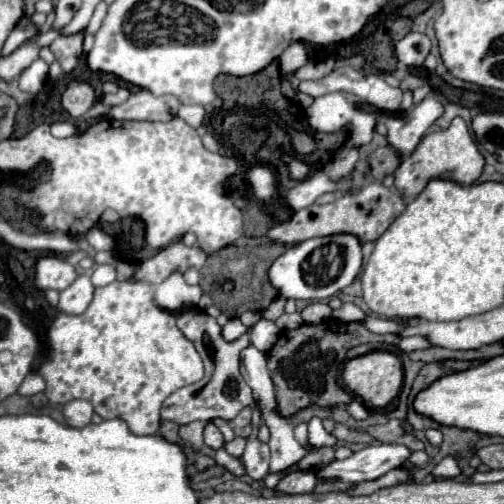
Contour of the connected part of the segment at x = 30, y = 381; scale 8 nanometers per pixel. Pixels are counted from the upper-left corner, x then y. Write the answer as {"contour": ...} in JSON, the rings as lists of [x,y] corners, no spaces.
{"contour":[[[30,372],[30,374],[24,378],[24,382],[22,382],[22,386],[18,388],[18,392],[20,392],[22,396],[32,396],[32,394],[44,392],[44,388],[46,388],[46,380],[44,380],[38,372]]]}

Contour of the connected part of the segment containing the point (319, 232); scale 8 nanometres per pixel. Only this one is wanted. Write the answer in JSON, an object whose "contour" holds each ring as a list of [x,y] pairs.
{"contour":[[[370,182],[356,194],[346,194],[346,196],[336,198],[330,204],[324,204],[324,206],[312,204],[308,208],[302,208],[300,212],[294,212],[288,220],[276,222],[268,230],[266,236],[272,242],[296,244],[296,242],[304,242],[314,236],[330,236],[330,234],[350,232],[350,234],[358,236],[362,242],[368,242],[368,240],[376,240],[392,224],[392,220],[402,214],[402,210],[404,210],[404,202],[396,190],[386,188],[380,182]]]}

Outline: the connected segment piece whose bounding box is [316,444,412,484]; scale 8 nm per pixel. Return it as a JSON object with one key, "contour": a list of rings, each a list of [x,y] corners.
{"contour":[[[372,444],[354,452],[346,460],[334,460],[320,466],[316,474],[320,478],[338,478],[342,482],[356,484],[362,480],[380,478],[386,472],[400,468],[410,454],[410,448],[404,444]]]}

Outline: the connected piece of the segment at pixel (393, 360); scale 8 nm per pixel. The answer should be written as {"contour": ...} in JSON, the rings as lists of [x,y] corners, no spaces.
{"contour":[[[374,350],[346,362],[342,372],[344,384],[354,396],[360,396],[372,410],[384,408],[392,402],[402,386],[400,356]]]}

